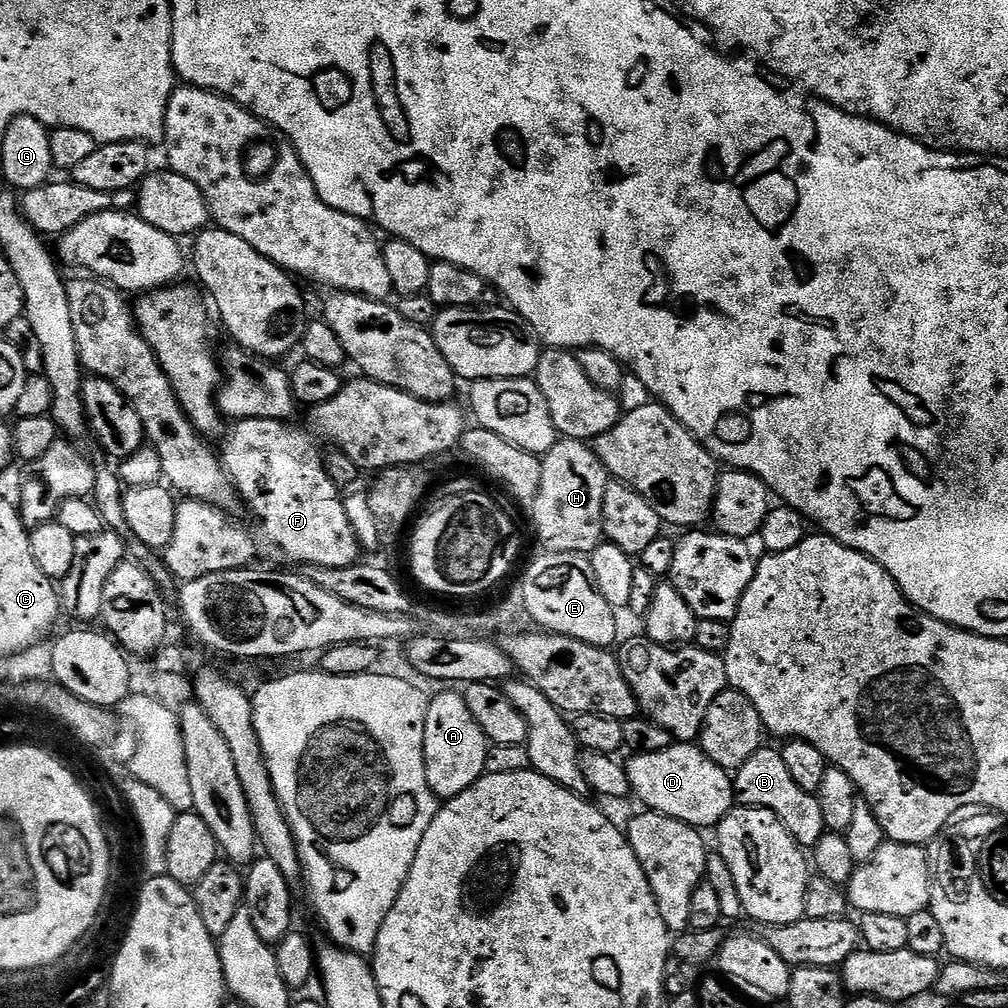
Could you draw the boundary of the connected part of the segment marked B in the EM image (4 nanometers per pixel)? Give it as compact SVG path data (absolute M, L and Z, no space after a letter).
M768 746L761 747L760 751L755 752L755 754L751 756L741 768L735 769L734 796L735 799L739 801L739 803L745 808L765 808L766 810L770 810L786 826L786 830L790 835L792 835L793 838L796 839L796 843L805 850L811 850L815 848L817 842L820 841L824 835L826 835L826 829L824 823L822 822L822 806L818 806L818 802L816 801L816 797L813 795L813 793L802 790L802 786L798 786L798 782L794 782L794 778L790 774L790 770L786 770L786 762L784 759L782 759L782 757L780 757L780 753L775 747L773 749L768 748Z

